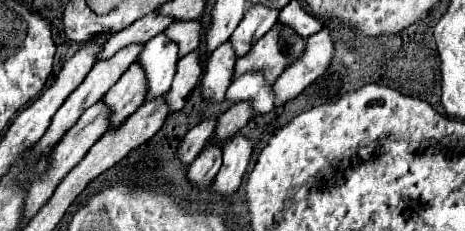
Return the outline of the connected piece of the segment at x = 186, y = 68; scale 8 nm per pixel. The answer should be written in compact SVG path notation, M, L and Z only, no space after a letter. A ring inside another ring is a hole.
M199 50L189 52L187 56L183 56L177 62L175 80L173 80L171 90L167 92L167 102L169 102L171 112L177 112L185 106L189 94L193 92L195 84L201 78L201 74L203 74L203 68L201 68L201 52Z

